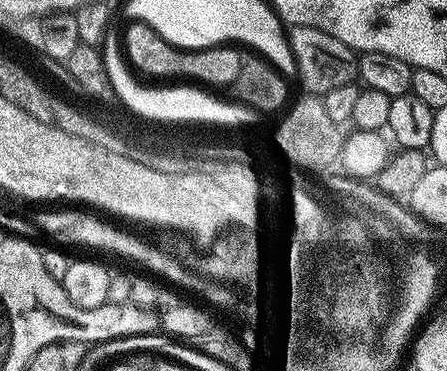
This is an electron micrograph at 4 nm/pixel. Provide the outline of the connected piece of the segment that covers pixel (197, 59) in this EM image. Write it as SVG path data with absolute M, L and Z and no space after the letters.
M132 21L129 26L131 27L123 34L122 53L131 66L135 65L141 73L151 77L148 79L186 80L188 83L198 84L203 88L234 87L237 72L241 72L241 64L244 60L244 55L238 54L239 50L234 45L224 44L202 50L186 50L167 43L153 28L143 22Z

